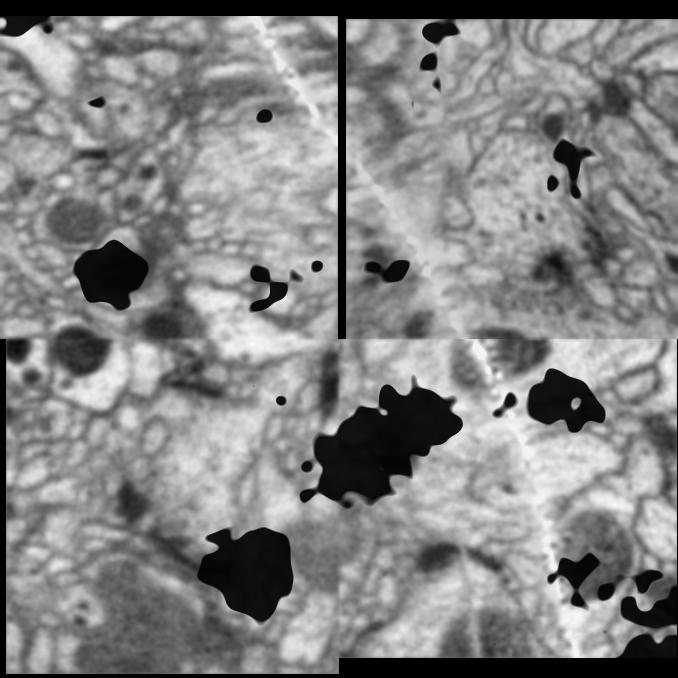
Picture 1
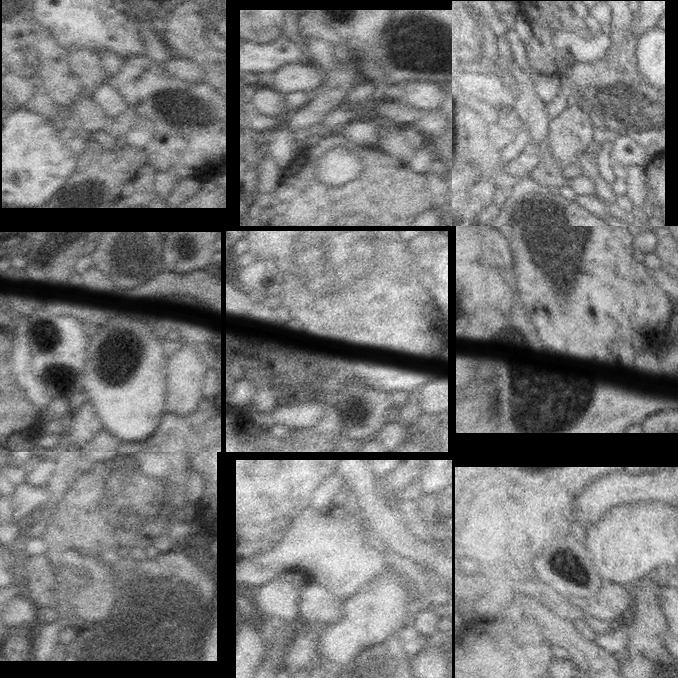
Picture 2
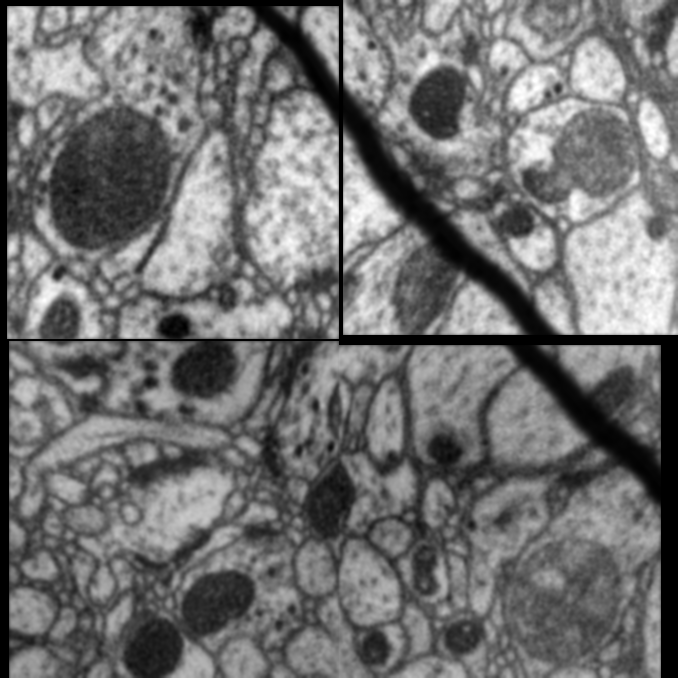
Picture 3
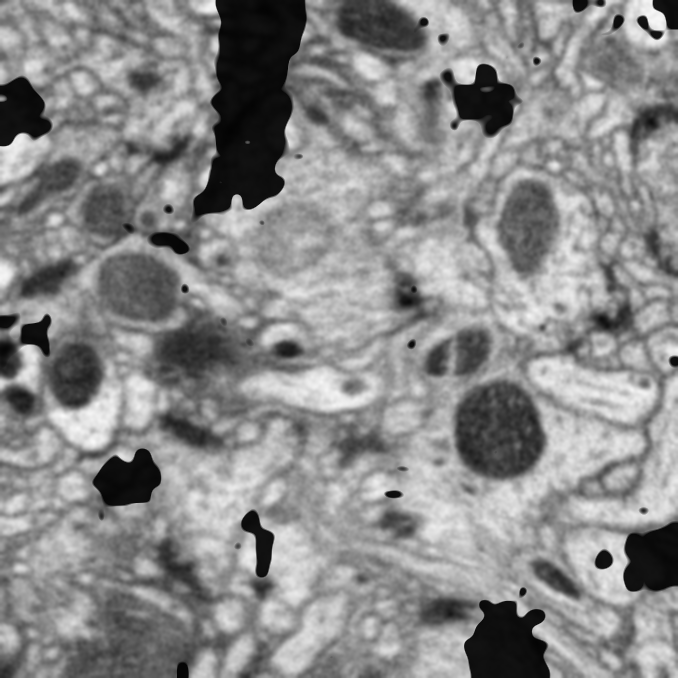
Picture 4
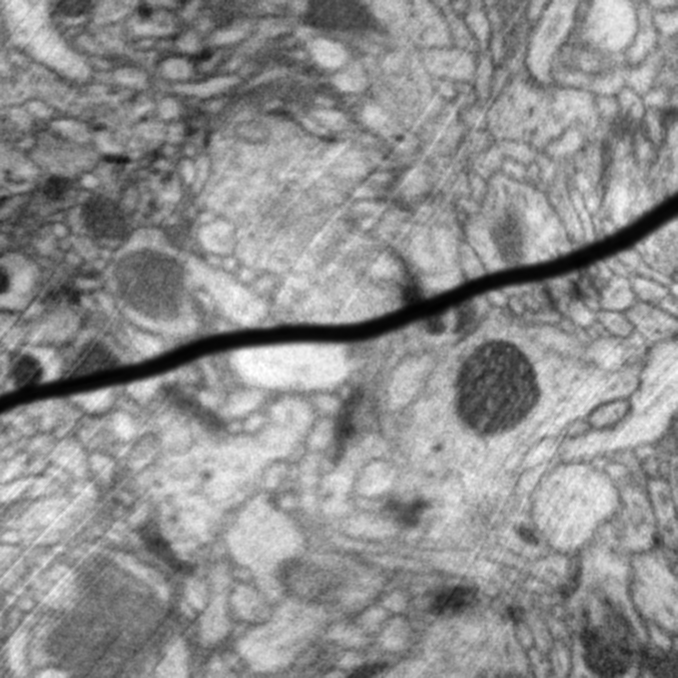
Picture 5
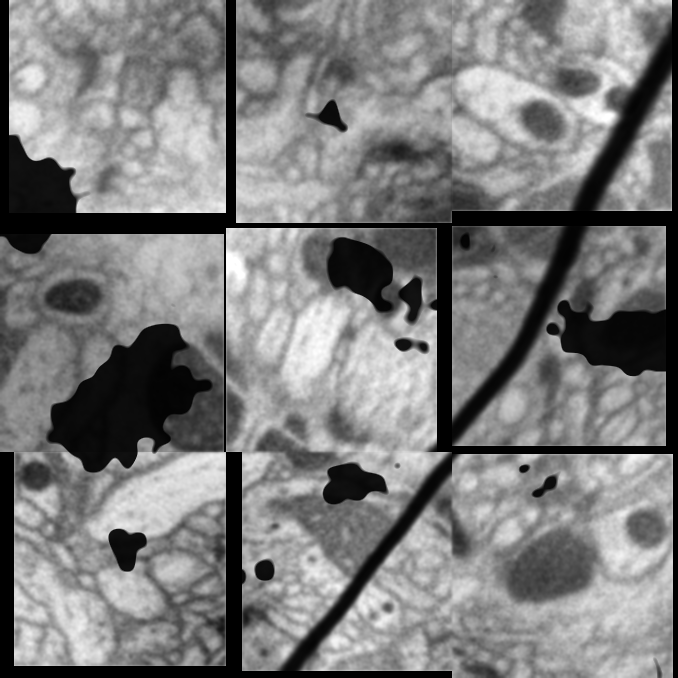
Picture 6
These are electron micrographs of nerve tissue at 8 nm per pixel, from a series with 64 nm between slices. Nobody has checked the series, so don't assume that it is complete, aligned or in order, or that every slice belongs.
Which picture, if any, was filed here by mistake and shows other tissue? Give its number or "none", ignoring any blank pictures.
3

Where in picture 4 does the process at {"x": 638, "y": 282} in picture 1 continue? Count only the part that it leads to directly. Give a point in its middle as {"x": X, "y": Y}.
{"x": 655, "y": 315}

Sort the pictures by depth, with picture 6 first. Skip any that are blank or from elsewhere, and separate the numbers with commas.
6, 2, 4, 5, 1

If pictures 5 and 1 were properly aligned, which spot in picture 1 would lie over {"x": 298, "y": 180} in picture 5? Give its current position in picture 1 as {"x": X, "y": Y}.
{"x": 294, "y": 167}

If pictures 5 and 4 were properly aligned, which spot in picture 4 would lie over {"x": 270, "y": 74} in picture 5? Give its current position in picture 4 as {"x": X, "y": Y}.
{"x": 303, "y": 72}

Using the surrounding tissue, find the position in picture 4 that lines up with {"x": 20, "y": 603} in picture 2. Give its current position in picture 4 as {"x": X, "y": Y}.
{"x": 6, "y": 623}

